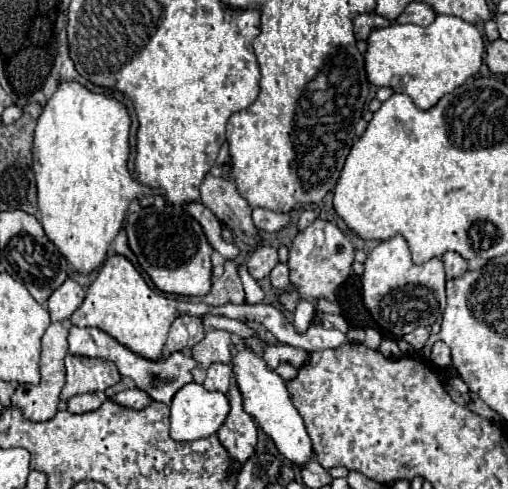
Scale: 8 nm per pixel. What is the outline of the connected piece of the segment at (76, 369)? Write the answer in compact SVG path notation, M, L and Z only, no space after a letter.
M66 355L66 385L60 399L68 401L74 395L90 391L106 391L122 379L116 365L108 359L92 359L80 355Z

